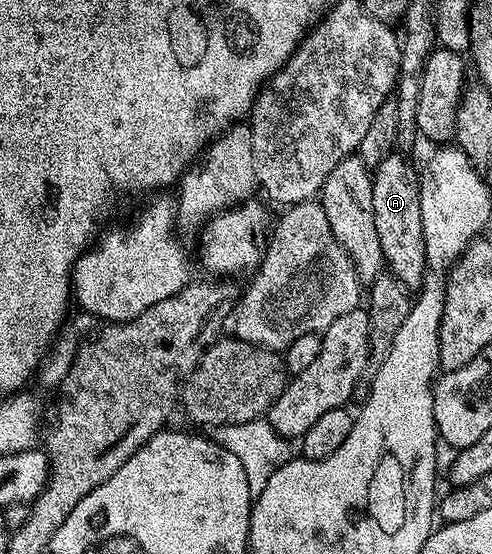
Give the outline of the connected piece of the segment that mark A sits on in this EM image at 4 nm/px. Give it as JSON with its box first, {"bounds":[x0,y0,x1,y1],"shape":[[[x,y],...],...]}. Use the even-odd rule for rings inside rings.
{"bounds":[371,153,428,289],"shape":[[[392,153],[374,166],[371,176],[375,231],[378,232],[386,268],[410,289],[418,288],[424,282],[428,266],[418,170],[413,169],[399,153]]]}

